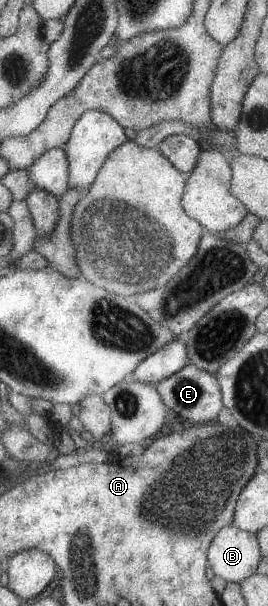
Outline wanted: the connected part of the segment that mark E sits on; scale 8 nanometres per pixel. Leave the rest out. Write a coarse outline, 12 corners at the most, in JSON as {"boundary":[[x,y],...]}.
{"boundary":[[187,363],[155,385],[162,402],[191,424],[216,420],[213,374]]}

